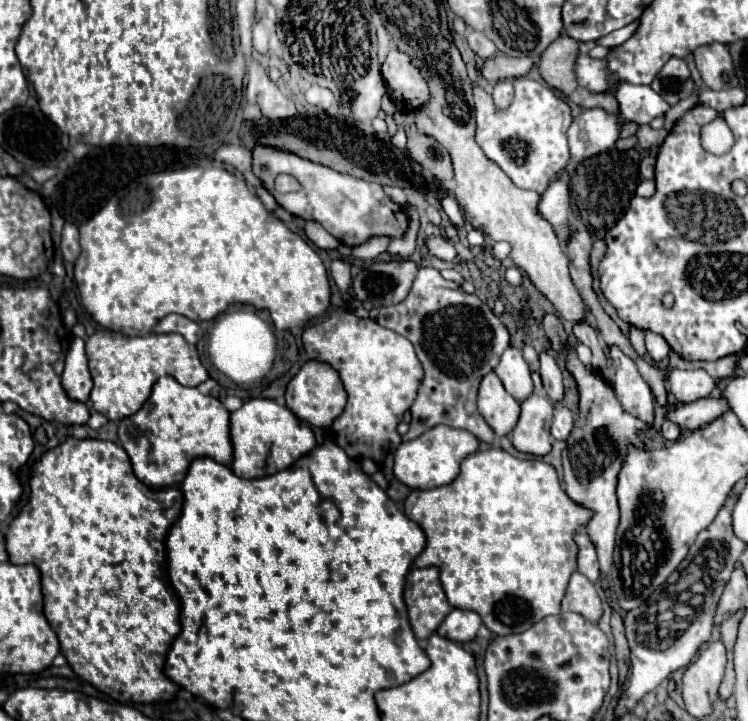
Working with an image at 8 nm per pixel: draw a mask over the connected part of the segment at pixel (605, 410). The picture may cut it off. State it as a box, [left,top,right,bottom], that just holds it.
[563,348,653,588]

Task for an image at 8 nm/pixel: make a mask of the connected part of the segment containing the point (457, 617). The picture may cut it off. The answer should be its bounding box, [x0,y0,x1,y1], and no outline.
[437,608,481,642]

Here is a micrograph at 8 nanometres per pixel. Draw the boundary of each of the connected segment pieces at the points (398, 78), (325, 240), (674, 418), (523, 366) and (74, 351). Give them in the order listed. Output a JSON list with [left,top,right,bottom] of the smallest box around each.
[[381,48,429,110],[305,220,341,250],[667,396,729,430],[495,346,533,402],[63,336,93,402]]

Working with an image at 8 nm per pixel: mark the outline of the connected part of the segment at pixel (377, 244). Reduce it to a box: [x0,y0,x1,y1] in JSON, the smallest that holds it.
[353,236,391,260]

